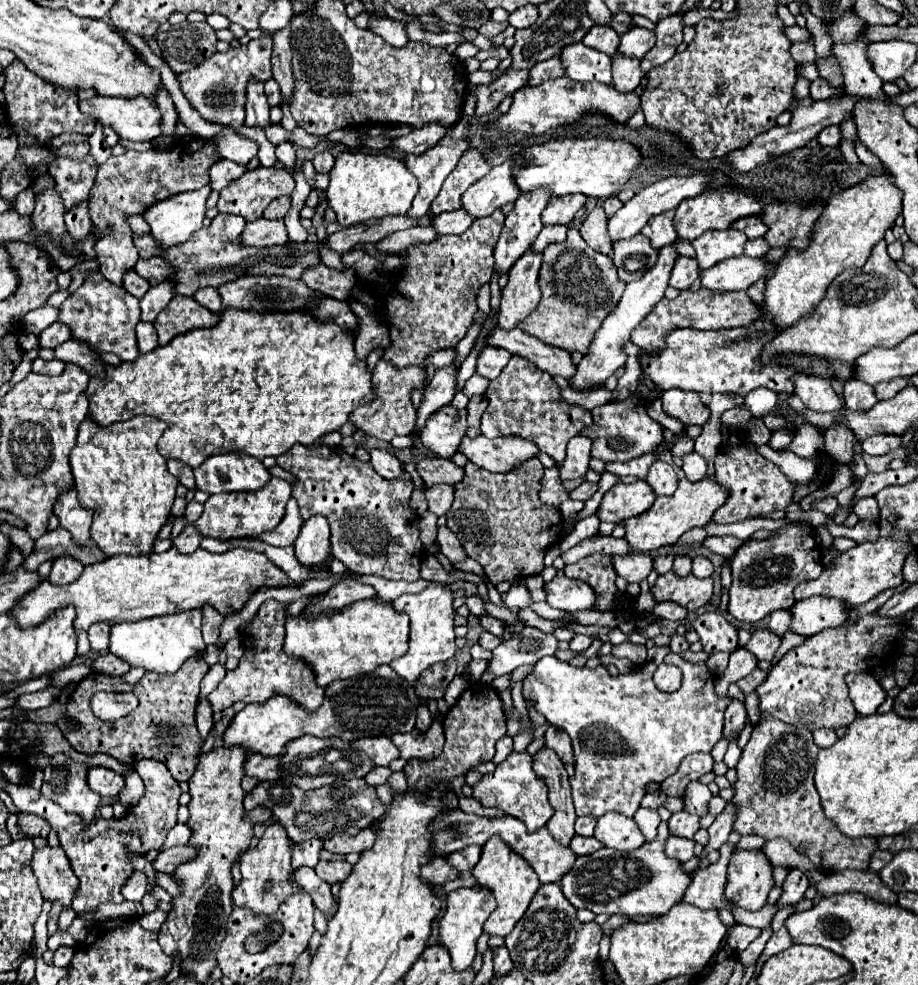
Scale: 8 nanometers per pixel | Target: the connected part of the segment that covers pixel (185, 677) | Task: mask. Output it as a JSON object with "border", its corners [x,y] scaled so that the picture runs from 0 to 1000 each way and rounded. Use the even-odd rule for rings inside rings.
{"border":[[[209,666],[209,670],[203,670],[194,682],[190,684],[161,682],[150,694],[137,694],[133,688],[122,688],[100,682],[83,696],[83,701],[74,707],[74,713],[61,711],[52,719],[28,723],[28,729],[33,733],[61,735],[83,763],[96,768],[111,763],[126,770],[133,776],[148,776],[148,772],[163,770],[181,776],[190,792],[203,794],[214,782],[218,759],[222,755],[211,733],[211,721],[218,707],[218,692],[227,680],[229,676],[220,666]],[[109,701],[144,703],[150,707],[153,715],[139,727],[124,733],[113,733],[105,729],[98,719],[98,709]],[[74,731],[85,733],[85,737],[74,737]]]}

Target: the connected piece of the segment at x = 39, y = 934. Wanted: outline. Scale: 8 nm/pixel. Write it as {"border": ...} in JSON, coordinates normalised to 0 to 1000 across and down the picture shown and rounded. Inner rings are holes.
{"border":[[[48,914],[46,925],[37,939],[37,953],[36,953],[36,970],[40,973],[46,971],[51,964],[51,955],[53,952],[51,935],[52,927],[57,922],[57,917]]]}

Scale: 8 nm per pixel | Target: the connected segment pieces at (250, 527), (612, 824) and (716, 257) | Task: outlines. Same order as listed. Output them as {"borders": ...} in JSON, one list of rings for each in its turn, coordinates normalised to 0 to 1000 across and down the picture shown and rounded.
{"borders":[[[[294,485],[292,491],[279,499],[231,502],[227,506],[227,510],[222,512],[220,524],[211,532],[220,540],[220,544],[237,546],[237,548],[253,548],[253,546],[285,542],[285,540],[298,538],[305,532],[305,528],[309,526],[309,518],[312,518],[316,499],[318,499],[318,493],[312,487]]],[[[662,824],[660,828],[651,830],[647,851],[651,851],[660,861],[678,865],[693,863],[704,855],[695,837],[688,830],[682,830],[680,826],[673,824]]],[[[791,231],[791,234],[778,234],[778,236],[767,236],[763,242],[758,242],[754,246],[754,250],[758,252],[758,264],[760,270],[765,274],[776,272],[778,268],[800,262],[800,260],[808,260],[810,258],[810,248],[813,248],[813,240],[806,234],[800,231]]]]}

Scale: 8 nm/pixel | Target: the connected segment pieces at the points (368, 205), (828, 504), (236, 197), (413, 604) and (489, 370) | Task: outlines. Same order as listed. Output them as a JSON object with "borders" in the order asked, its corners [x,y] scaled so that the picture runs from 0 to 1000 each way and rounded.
{"borders":[[[[388,154],[370,156],[366,169],[359,175],[359,189],[355,193],[357,207],[368,219],[368,227],[379,231],[403,221],[418,221],[429,217],[442,217],[455,195],[455,183],[444,175],[440,164],[425,156]]],[[[899,506],[895,508],[889,508],[885,512],[885,516],[891,516],[891,518],[895,518],[898,522],[906,524],[906,522],[911,520],[911,516],[913,516],[913,510],[911,510],[911,506]]],[[[296,169],[296,171],[279,171],[272,175],[266,175],[257,185],[253,185],[251,189],[246,189],[240,195],[240,203],[237,203],[237,215],[240,217],[259,217],[264,219],[268,225],[277,225],[281,221],[285,221],[285,215],[290,213],[290,209],[305,201],[305,199],[316,199],[320,193],[320,181],[318,175],[312,173],[309,169]]],[[[468,591],[468,595],[458,603],[438,603],[427,613],[431,619],[442,621],[447,625],[447,658],[438,668],[431,668],[425,676],[436,684],[440,690],[451,694],[455,686],[471,674],[484,672],[497,664],[495,654],[495,605],[492,601],[477,591]]],[[[529,351],[523,361],[521,361],[521,370],[519,370],[519,378],[532,386],[538,386],[545,382],[545,378],[549,376],[549,372],[553,370],[553,365],[558,363],[556,357],[551,357],[549,353],[536,353]]]]}

